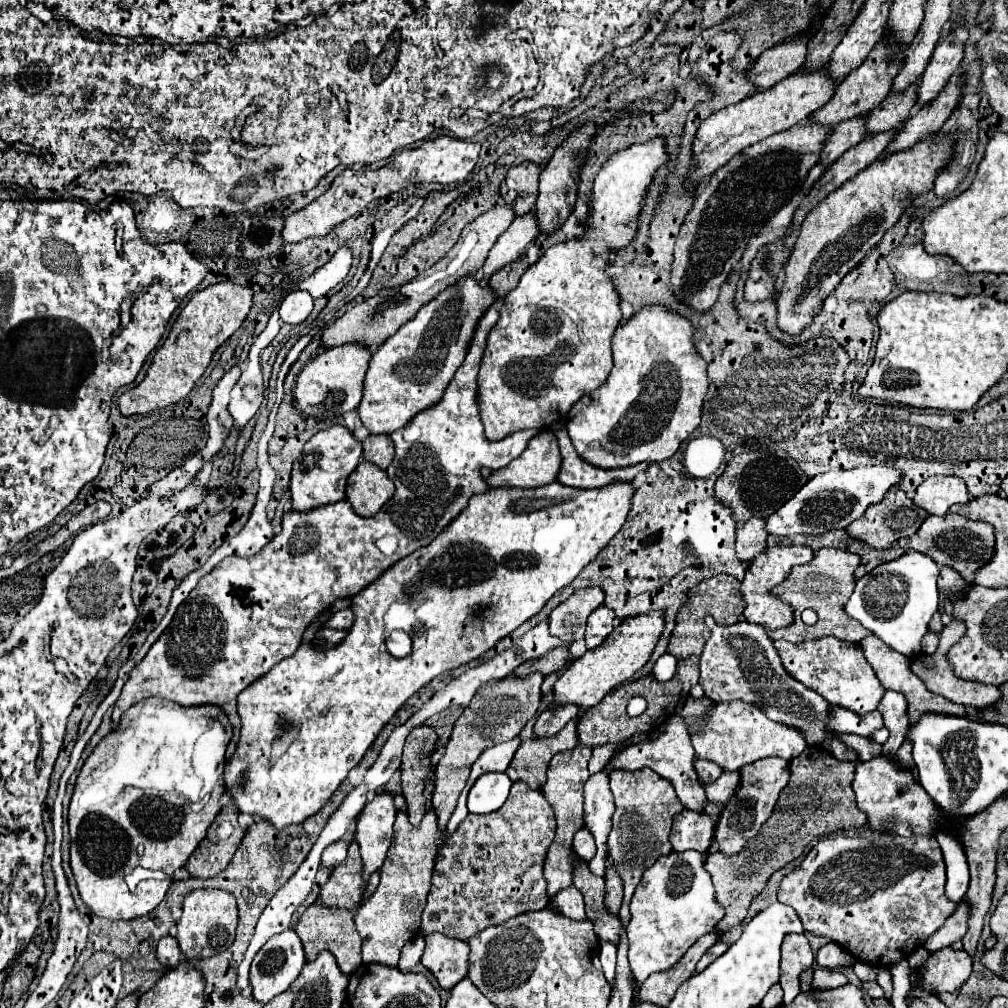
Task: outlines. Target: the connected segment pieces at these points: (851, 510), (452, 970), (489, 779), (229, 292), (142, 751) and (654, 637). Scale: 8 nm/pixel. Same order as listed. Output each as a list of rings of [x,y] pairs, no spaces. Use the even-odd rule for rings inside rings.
[[[863,466],[853,470],[833,470],[821,476],[809,478],[809,482],[787,500],[773,516],[767,518],[767,534],[773,536],[797,536],[797,534],[825,534],[829,530],[847,528],[853,520],[857,520],[869,504],[879,502],[885,492],[895,486],[901,478],[901,472],[889,466]]]
[[[441,934],[425,936],[425,952],[421,962],[429,972],[433,972],[441,988],[451,990],[467,976],[469,944]]]
[[[485,774],[469,792],[467,808],[473,814],[489,814],[499,810],[509,796],[511,780],[505,774]]]
[[[229,280],[195,292],[193,298],[183,306],[181,314],[177,316],[167,340],[155,352],[143,382],[135,388],[129,388],[127,392],[119,396],[117,404],[119,404],[121,414],[123,416],[147,414],[151,410],[159,410],[159,408],[165,408],[169,404],[183,400],[191,392],[195,382],[203,376],[205,368],[211,362],[213,352],[247,318],[249,308],[251,308],[251,296],[253,296],[251,288],[237,286]]]
[[[153,700],[153,704],[157,704],[155,714],[145,714],[141,704],[133,704],[121,718],[119,726],[107,734],[97,748],[91,752],[91,756],[85,760],[77,782],[75,782],[75,792],[69,804],[69,830],[71,830],[71,870],[77,882],[77,890],[81,900],[91,908],[91,912],[99,918],[107,918],[107,920],[133,920],[139,916],[149,914],[153,908],[159,906],[159,902],[165,898],[171,882],[173,882],[173,874],[175,870],[183,868],[189,860],[189,856],[193,854],[193,850],[199,846],[199,842],[205,838],[205,832],[209,828],[209,824],[215,820],[215,816],[219,814],[219,798],[225,792],[225,784],[223,784],[223,766],[225,766],[225,748],[233,736],[233,728],[227,720],[227,716],[217,708],[217,706],[195,706],[195,708],[185,708],[185,706],[169,706],[163,704],[161,700]],[[191,802],[201,802],[203,808],[199,812],[195,812],[191,808]]]
[[[651,612],[635,618],[623,620],[607,638],[603,644],[599,644],[593,650],[587,650],[581,658],[573,660],[569,668],[561,674],[561,678],[553,686],[553,702],[555,706],[563,704],[577,704],[581,710],[597,706],[605,694],[609,694],[619,684],[627,682],[645,662],[649,660],[663,628],[663,616],[661,612]]]

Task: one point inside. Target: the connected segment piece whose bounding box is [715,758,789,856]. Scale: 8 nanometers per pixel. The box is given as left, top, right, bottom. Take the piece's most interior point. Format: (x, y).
(740, 822)

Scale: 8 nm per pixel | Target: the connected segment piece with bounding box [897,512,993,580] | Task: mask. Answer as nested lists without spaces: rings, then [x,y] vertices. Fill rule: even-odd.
[[[947,512],[945,516],[927,516],[921,528],[909,536],[899,538],[897,546],[903,550],[917,550],[933,558],[939,566],[949,566],[957,570],[965,580],[973,580],[973,572],[993,556],[993,526],[985,522],[971,522],[963,516]]]

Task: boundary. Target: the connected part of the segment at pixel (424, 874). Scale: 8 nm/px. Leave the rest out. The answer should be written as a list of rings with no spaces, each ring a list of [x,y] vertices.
[[[427,810],[419,828],[413,828],[407,820],[407,812],[397,812],[395,834],[389,846],[387,858],[381,866],[381,880],[375,892],[363,902],[355,924],[363,940],[363,962],[365,964],[383,964],[397,966],[399,952],[407,940],[413,940],[419,934],[421,912],[427,904],[427,894],[431,888],[431,874],[435,864],[437,846],[441,844],[443,834],[437,832],[433,810]]]

